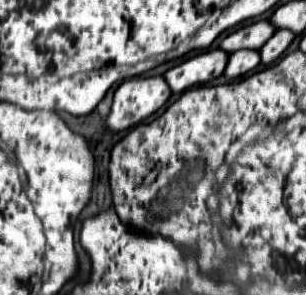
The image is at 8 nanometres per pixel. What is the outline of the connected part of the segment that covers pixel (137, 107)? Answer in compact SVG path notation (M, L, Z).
M163 77L127 79L115 91L107 127L111 131L129 129L159 111L169 97L171 89Z

